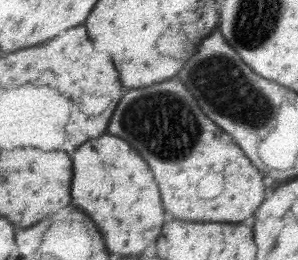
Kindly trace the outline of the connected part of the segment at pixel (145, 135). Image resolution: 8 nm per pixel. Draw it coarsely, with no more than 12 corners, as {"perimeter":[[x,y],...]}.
{"perimeter":[[176,79],[128,91],[110,133],[164,211],[238,223],[262,175]]}

